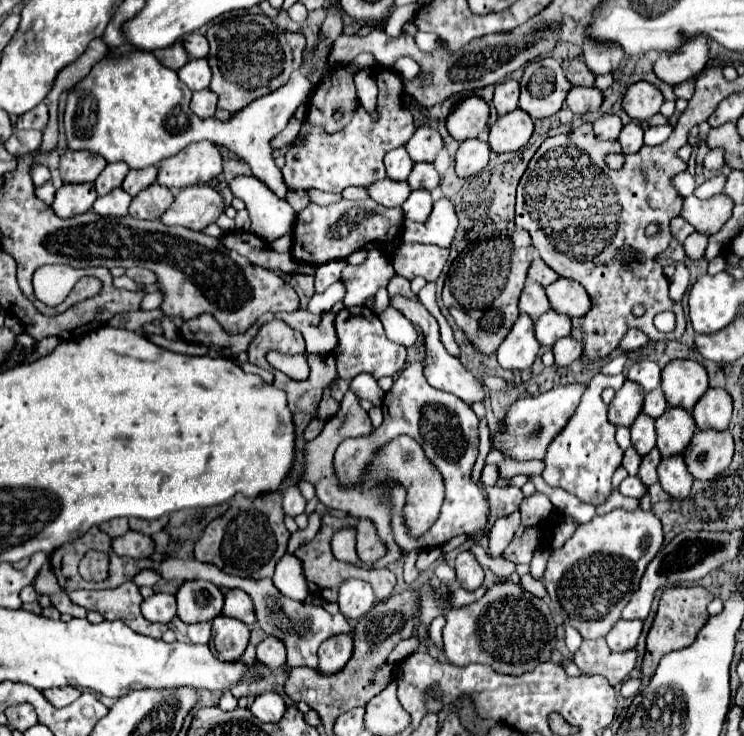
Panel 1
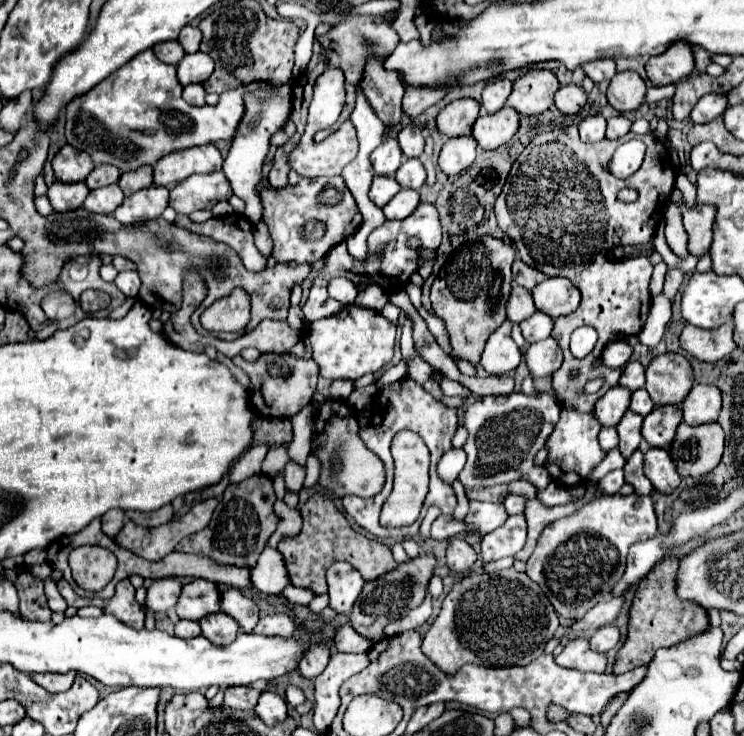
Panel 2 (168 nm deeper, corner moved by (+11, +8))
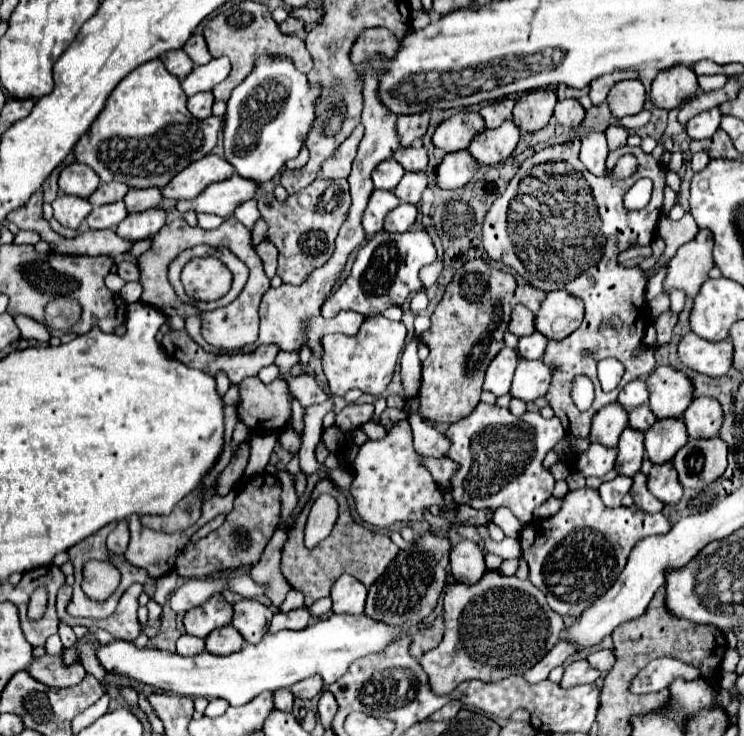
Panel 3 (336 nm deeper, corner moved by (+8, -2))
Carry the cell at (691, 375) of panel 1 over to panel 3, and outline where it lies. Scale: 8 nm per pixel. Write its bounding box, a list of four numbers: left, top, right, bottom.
[647,366,693,418]

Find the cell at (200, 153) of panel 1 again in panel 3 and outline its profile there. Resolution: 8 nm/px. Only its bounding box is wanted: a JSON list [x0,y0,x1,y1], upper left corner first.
[161,156,235,200]

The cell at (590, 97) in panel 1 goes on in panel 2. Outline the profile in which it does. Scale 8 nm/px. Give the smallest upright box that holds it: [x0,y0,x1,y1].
[556,84,588,114]

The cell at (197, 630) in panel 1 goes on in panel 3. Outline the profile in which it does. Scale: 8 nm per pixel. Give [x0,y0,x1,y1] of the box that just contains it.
[177,634,205,656]

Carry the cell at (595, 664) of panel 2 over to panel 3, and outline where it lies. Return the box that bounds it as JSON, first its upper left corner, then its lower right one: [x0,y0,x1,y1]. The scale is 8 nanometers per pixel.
[561,660,601,688]

